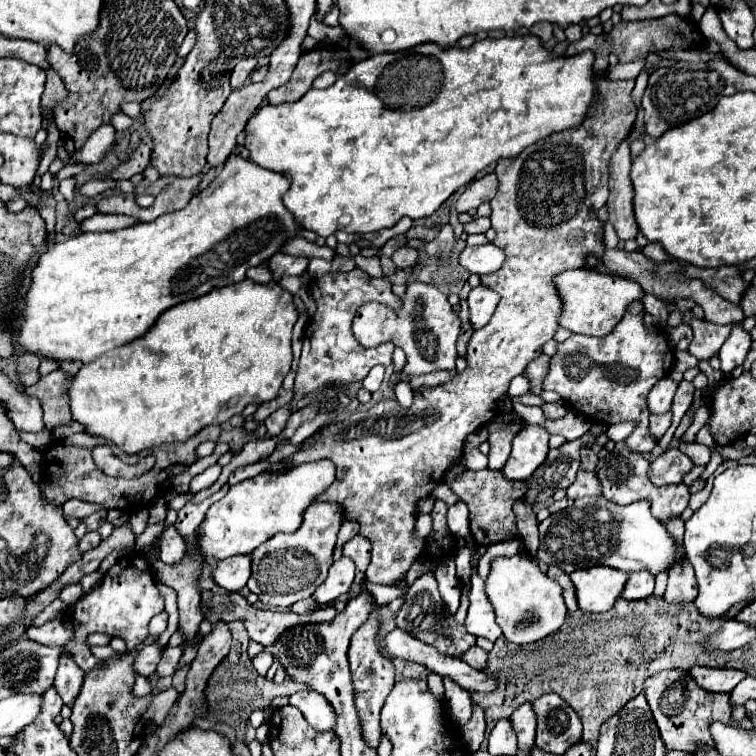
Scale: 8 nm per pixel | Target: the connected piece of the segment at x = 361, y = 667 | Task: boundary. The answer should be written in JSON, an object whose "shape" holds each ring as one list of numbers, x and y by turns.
{"shape":[[374,609,370,619,352,635,350,649,348,649,348,661,350,661,354,691,356,691,356,709,358,709,360,721,362,721,364,741,368,741,368,745,372,745,373,748,378,747,382,737,381,709,394,687,394,669,392,669,390,659,386,655,382,655,382,649,374,639,376,629,378,629,378,615,376,615,376,609]]}

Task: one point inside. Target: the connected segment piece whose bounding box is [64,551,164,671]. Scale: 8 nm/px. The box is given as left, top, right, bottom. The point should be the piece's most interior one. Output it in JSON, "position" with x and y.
{"position":[127,598]}

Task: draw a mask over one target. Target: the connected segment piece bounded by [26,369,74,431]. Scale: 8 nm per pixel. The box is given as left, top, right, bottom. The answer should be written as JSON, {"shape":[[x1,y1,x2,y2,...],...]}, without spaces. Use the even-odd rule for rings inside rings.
{"shape":[[56,369,50,375,44,375,36,385,26,387,26,393,36,397,42,403,44,423,46,423,46,429,50,431,60,425,72,423,70,401,68,401,68,389,72,381,74,377,70,377,62,369]]}

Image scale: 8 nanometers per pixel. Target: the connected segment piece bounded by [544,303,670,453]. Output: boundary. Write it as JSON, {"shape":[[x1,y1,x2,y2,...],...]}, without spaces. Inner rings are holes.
{"shape":[[632,303,628,307,628,313,622,317,622,321,614,327,614,331,606,337,588,337,588,335,572,335,568,341,558,343,558,353,550,361,550,373,544,379,544,389,556,391,570,407,578,409,580,413,588,415,596,423,620,423,634,419,638,421,638,427,634,433,626,439,626,445,636,453,648,453,656,445,656,439,648,433,648,417,650,411,646,407,646,395,654,387,656,381,666,377,670,373,670,359,666,361,666,355,670,351,668,341,658,329,648,329,642,323,644,317,644,305]]}

